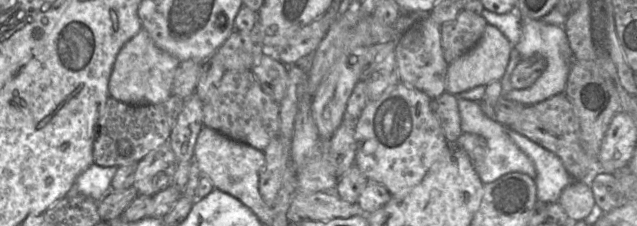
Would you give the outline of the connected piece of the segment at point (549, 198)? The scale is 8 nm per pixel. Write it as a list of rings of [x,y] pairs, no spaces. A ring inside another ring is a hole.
[[[506,127],[510,139],[530,158],[536,169],[535,183],[537,200],[553,203],[559,200],[562,191],[573,181],[562,161],[518,132]]]

